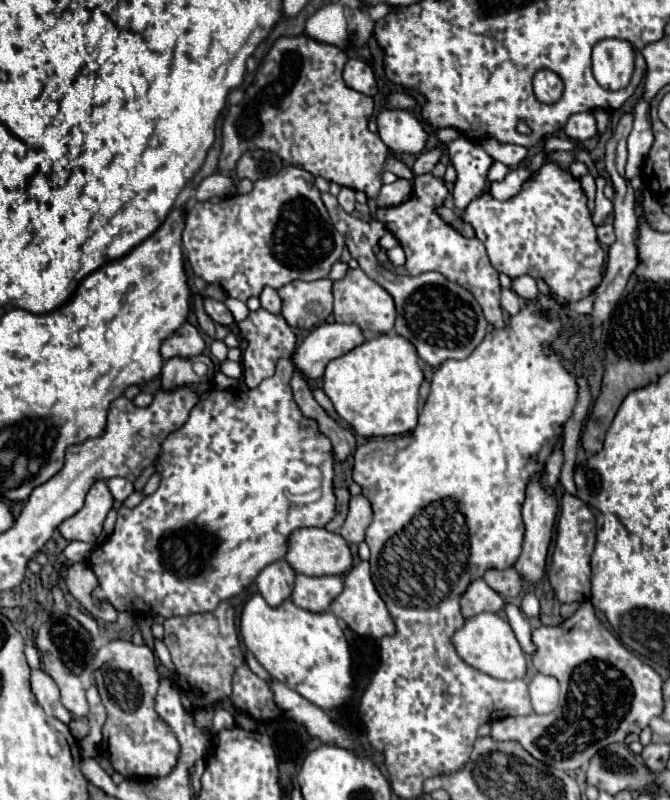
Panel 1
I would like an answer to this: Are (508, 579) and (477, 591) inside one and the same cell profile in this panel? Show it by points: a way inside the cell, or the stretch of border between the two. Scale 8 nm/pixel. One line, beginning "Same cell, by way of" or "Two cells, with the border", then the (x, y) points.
Two cells, with the border (483, 578), (488, 583), (488, 586), (492, 587), (492, 590), (501, 594), (506, 600)

